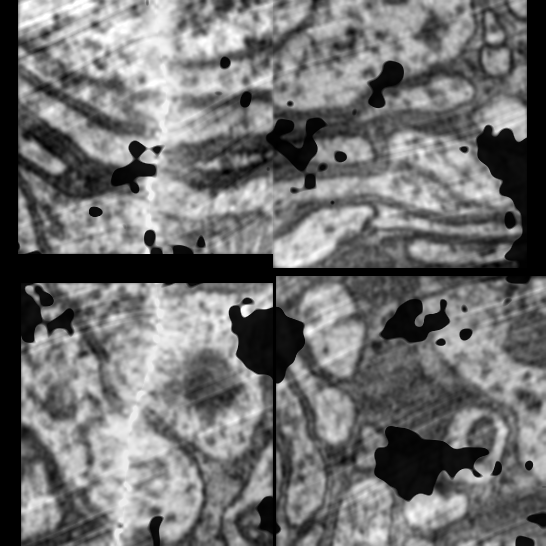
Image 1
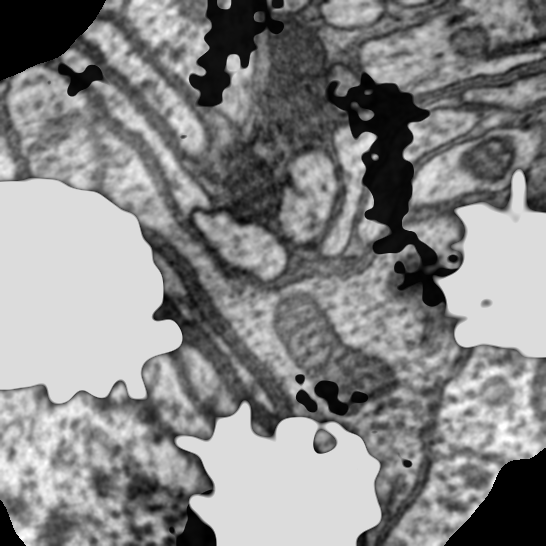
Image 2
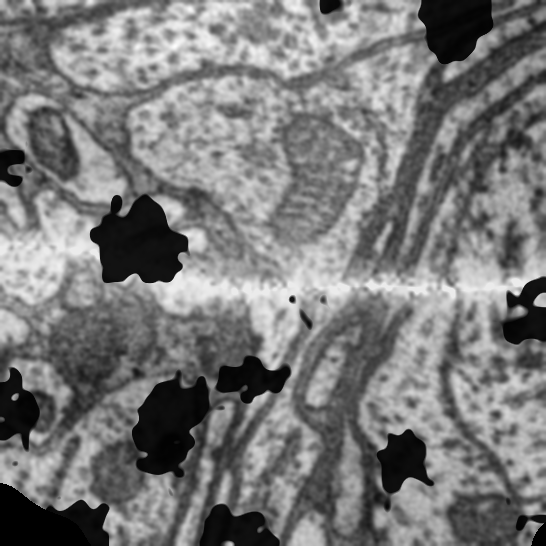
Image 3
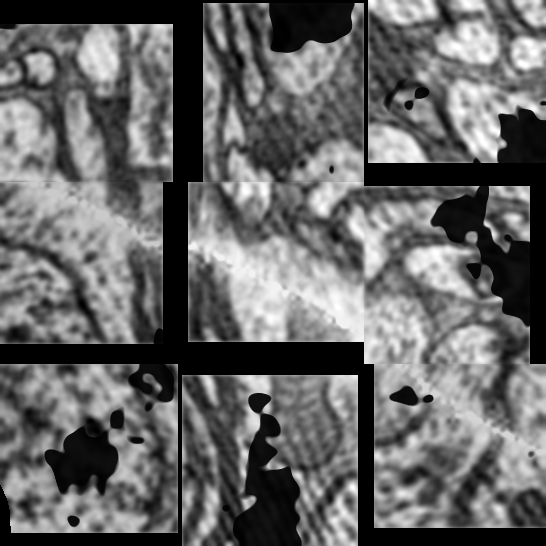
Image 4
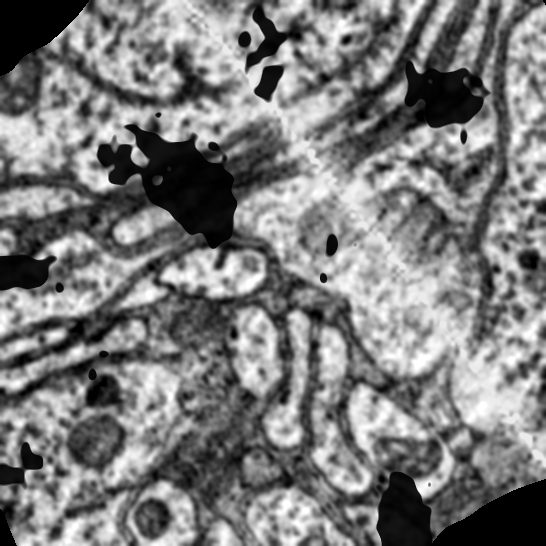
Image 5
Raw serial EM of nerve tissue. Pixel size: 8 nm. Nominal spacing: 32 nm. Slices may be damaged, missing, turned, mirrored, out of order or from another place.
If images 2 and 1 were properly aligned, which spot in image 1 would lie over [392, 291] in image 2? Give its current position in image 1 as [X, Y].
[211, 359]

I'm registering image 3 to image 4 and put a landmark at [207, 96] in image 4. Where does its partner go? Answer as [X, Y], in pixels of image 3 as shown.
[265, 441]

